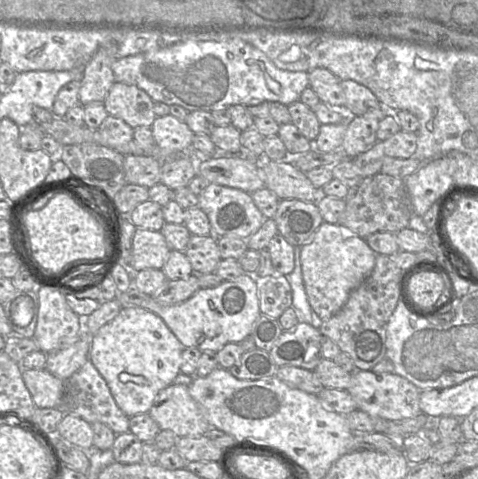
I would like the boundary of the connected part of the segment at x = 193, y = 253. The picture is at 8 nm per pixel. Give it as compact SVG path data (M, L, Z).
M191 235L184 251L196 275L215 273L221 261L217 238L213 235Z

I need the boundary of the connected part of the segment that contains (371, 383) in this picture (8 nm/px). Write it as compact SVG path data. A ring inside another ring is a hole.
M356 370L352 373L351 384L347 390L357 403L358 410L373 417L399 421L416 417L421 413L420 395L422 391L395 372L376 374L371 370Z

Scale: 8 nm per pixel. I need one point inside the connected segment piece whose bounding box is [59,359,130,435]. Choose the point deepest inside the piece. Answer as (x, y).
(86, 395)

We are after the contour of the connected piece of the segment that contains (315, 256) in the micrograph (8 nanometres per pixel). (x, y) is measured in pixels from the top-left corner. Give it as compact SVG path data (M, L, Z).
M327 222L301 246L300 256L304 287L316 321L328 320L338 313L351 293L371 275L376 263L376 253L365 239Z

